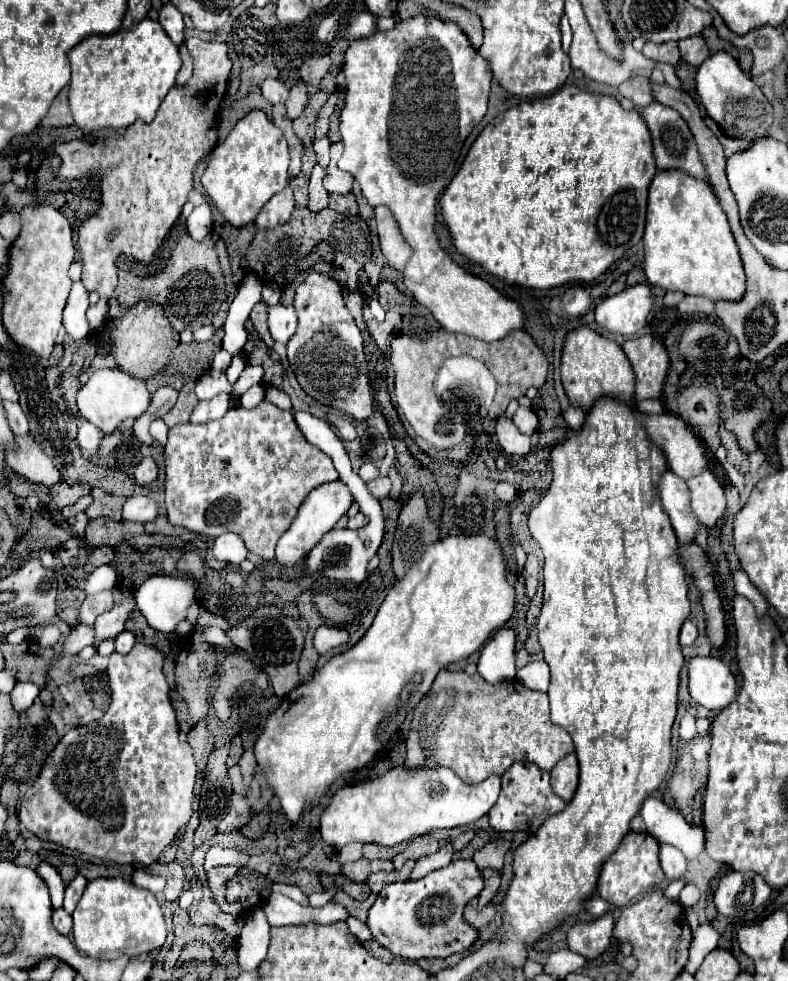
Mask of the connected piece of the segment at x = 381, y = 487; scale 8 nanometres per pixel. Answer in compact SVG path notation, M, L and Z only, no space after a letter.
M380 475L378 479L370 481L368 487L370 487L370 491L374 493L374 497L378 497L378 499L390 495L390 479L388 479L388 475Z

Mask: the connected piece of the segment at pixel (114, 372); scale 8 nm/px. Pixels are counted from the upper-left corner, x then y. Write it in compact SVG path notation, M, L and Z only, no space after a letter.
M100 369L78 391L78 409L80 409L82 417L86 417L98 429L102 429L104 433L110 435L122 421L140 417L148 409L150 399L152 399L152 395L146 389L144 381L134 379L132 375L126 375L120 369Z

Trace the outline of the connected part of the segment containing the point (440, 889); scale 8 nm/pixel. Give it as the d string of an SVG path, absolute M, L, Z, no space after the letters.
M452 861L448 867L442 867L430 875L426 875L420 881L402 881L402 883L392 883L386 885L378 899L374 901L370 913L368 913L368 927L374 933L374 939L392 951L398 957L404 959L422 959L422 957L448 957L454 953L468 951L476 939L478 939L478 929L466 923L464 919L464 907L470 899L474 899L480 891L484 889L484 879L482 871L476 867L474 861Z

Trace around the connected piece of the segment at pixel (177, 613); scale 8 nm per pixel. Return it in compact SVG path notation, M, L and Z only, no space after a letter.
M152 575L136 589L136 603L148 625L160 633L174 633L180 621L188 619L190 605L196 603L196 583L192 577L172 577L172 575Z

